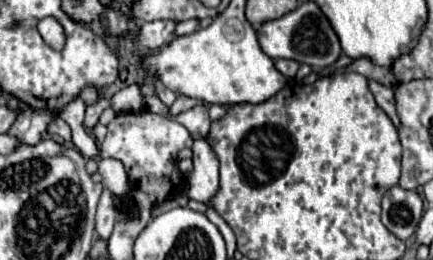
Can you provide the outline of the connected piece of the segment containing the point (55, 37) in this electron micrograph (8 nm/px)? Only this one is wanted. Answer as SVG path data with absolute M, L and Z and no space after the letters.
M47 17L39 23L39 33L47 41L47 45L51 45L53 49L63 49L65 35L63 35L61 25L57 21L53 21L53 17Z

